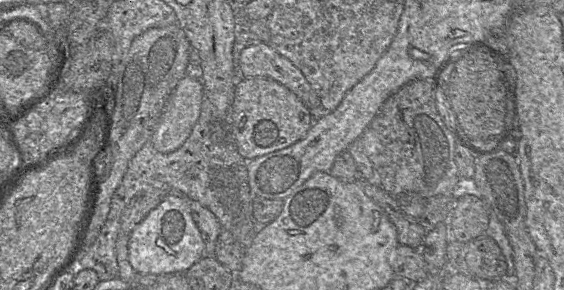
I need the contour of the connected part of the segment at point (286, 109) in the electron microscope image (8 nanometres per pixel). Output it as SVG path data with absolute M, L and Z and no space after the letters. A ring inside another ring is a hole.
M271 78L237 80L234 99L226 117L238 153L245 160L285 149L306 137L314 118L311 111L288 88Z

